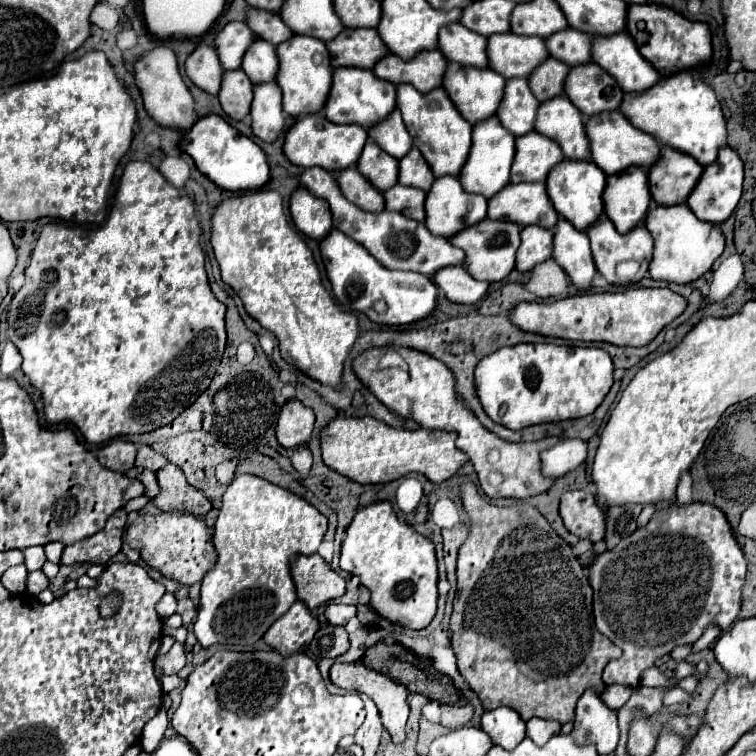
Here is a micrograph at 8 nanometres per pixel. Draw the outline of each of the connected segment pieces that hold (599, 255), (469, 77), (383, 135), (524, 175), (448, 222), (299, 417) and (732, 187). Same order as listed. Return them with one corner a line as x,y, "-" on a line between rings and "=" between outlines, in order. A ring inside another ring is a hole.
601,217
597,223
589,225
589,229
587,229
585,233
587,233
589,241
591,241
591,251
593,251
595,267
597,267
597,271
599,271
609,283
621,285
621,279
617,279
617,275
615,275
615,267
617,267
621,261
637,261
637,263
641,265
639,271
637,271
637,275
633,277
633,283
639,281
639,279
647,273
649,259
653,257
653,239
651,239
651,233
649,233
645,227
635,227
635,229
631,229
629,233
621,235
607,217
=
453,61
447,63
447,71
443,77
443,87
449,93
451,101
455,103
455,107
459,109
459,113
471,123
479,123
483,119
489,119
495,115
501,97
503,97
503,87
505,87
505,79
491,71
491,69
469,69
465,65
457,65
=
393,109
393,113
389,113
389,117
379,121
377,125
369,127
367,133
381,149
385,149
395,159
401,159
413,145
407,129
403,125
399,109
=
537,131
517,137
515,148
515,159
510,172
511,183
545,181
547,173
563,161
559,145
=
439,177
439,179
435,179
433,187
427,193
425,213
427,213
425,225
433,235
451,237
453,233
457,233
469,225
475,225
477,221
487,217
487,199
481,195
465,193
457,177
=
291,399
279,411
277,425
275,425
277,441
285,449
293,449
297,445
303,445
311,437
313,423
315,423
313,411
309,407
305,407
301,401
=
725,145
719,149
715,163
703,167
701,179
695,185
693,193
689,193
687,205
699,219
709,221
709,223
723,223
735,211
741,199
741,185
743,185
743,161
731,147

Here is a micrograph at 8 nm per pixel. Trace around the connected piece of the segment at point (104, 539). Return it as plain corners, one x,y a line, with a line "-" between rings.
119,509
117,513
113,513
113,517
109,517
101,533
65,547
59,565
75,565
75,563
107,565
109,559
121,551
125,525
127,525
127,511

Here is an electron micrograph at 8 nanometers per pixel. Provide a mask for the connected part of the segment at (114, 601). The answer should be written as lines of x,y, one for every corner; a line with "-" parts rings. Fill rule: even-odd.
111,593
104,599
102,599
99,612
103,618
109,618
113,616
119,609
119,605
121,604
121,595
119,593

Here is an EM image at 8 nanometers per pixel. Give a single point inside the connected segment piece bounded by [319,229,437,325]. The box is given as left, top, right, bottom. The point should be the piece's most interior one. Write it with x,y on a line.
358,281

